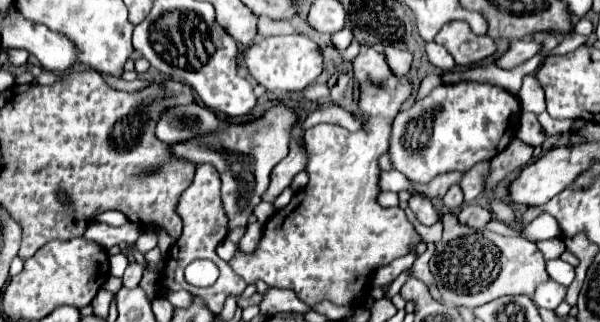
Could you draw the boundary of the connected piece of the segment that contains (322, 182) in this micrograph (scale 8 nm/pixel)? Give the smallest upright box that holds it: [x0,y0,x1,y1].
[254,46,421,306]

